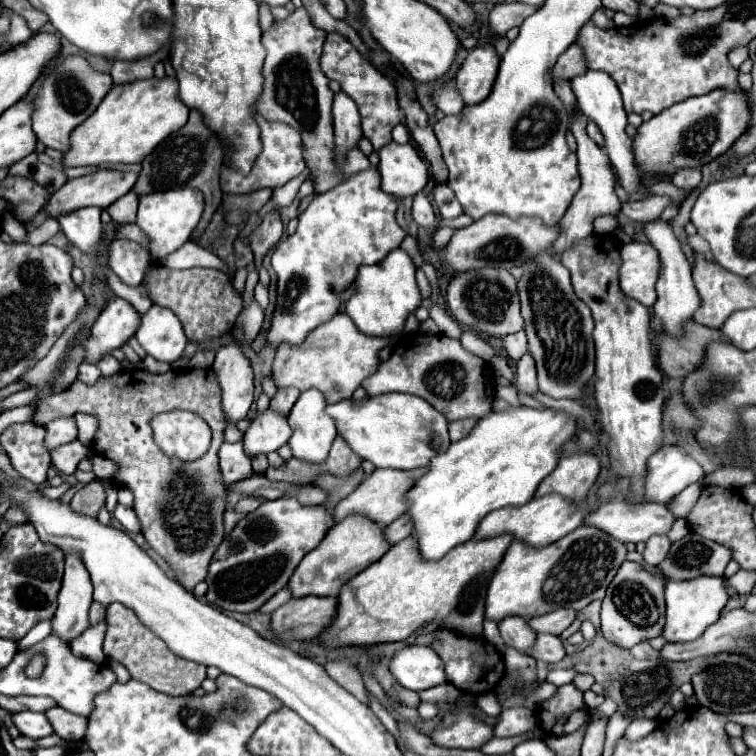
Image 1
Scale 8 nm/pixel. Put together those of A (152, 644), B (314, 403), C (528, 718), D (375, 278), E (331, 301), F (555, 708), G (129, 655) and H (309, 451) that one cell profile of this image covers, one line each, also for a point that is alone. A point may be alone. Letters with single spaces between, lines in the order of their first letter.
A G
B H
C
D
E
F

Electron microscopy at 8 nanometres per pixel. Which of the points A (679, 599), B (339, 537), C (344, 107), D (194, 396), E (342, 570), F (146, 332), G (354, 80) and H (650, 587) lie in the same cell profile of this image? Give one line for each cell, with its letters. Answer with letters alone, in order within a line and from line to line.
A
B E
C
D
F
G
H

